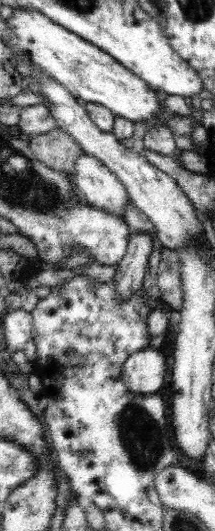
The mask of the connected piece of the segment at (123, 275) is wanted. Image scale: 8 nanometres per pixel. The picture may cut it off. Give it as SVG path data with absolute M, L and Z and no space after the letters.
M148 231L131 232L126 254L119 262L119 269L114 276L118 295L127 297L142 286L144 268L152 250L152 237Z

